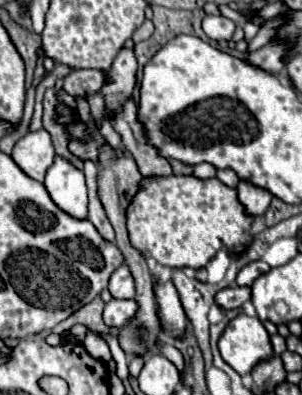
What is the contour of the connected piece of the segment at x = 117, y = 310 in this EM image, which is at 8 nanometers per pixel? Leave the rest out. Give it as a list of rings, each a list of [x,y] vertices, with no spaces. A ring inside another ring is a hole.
[[[111,299],[111,301],[105,305],[103,319],[105,319],[107,325],[123,327],[125,323],[129,323],[129,319],[133,319],[135,313],[137,313],[137,303],[135,303],[135,299]]]

